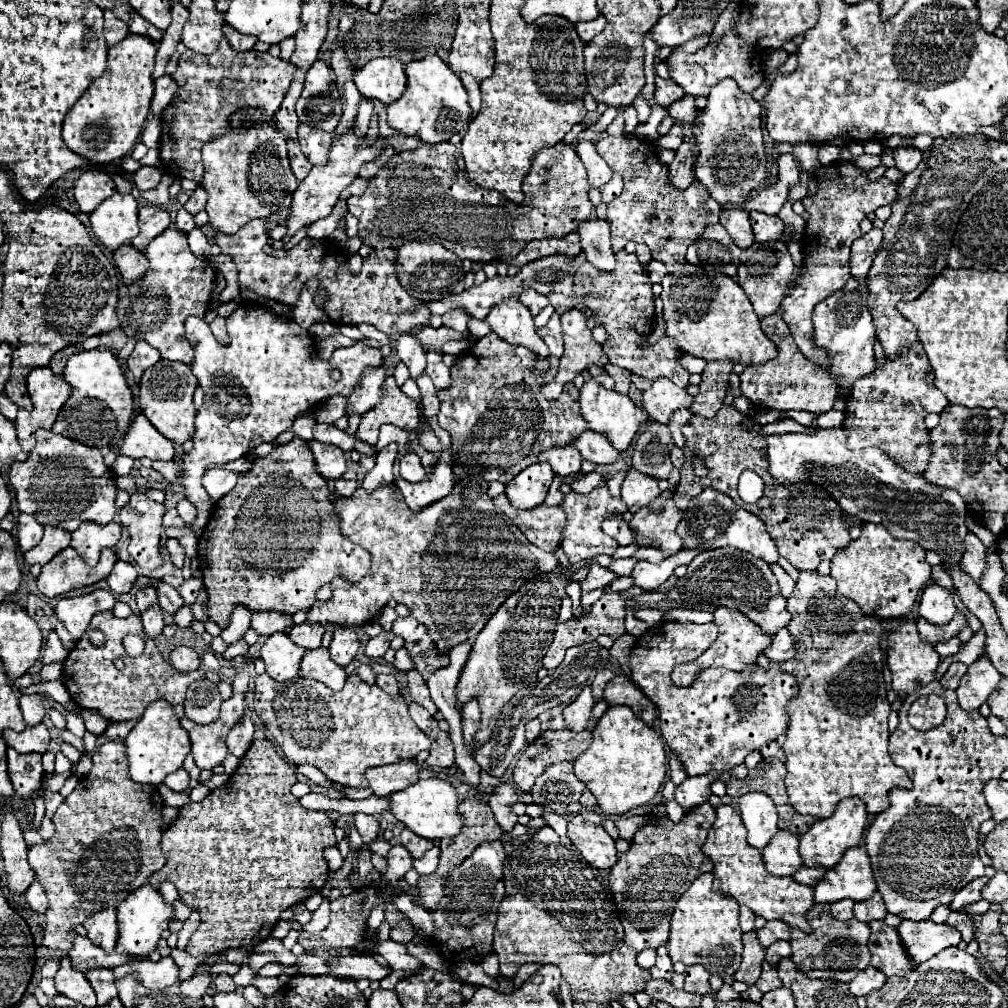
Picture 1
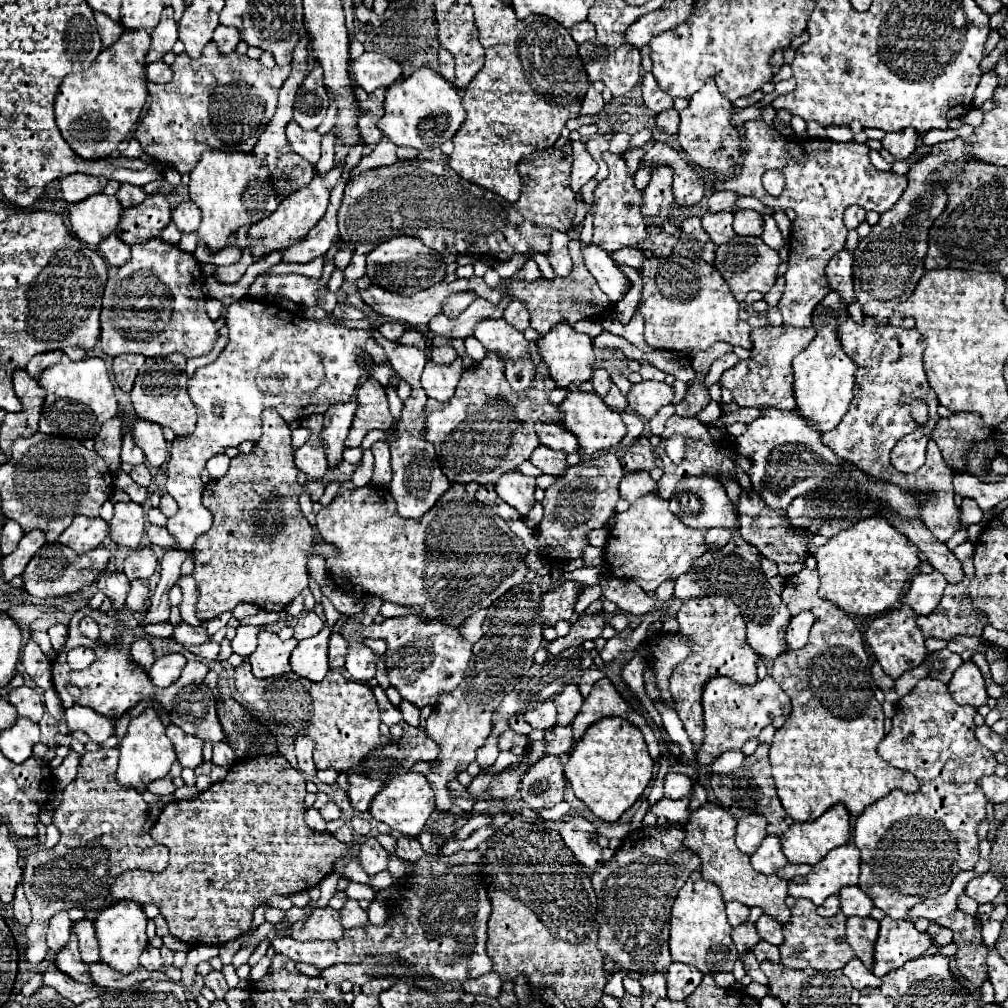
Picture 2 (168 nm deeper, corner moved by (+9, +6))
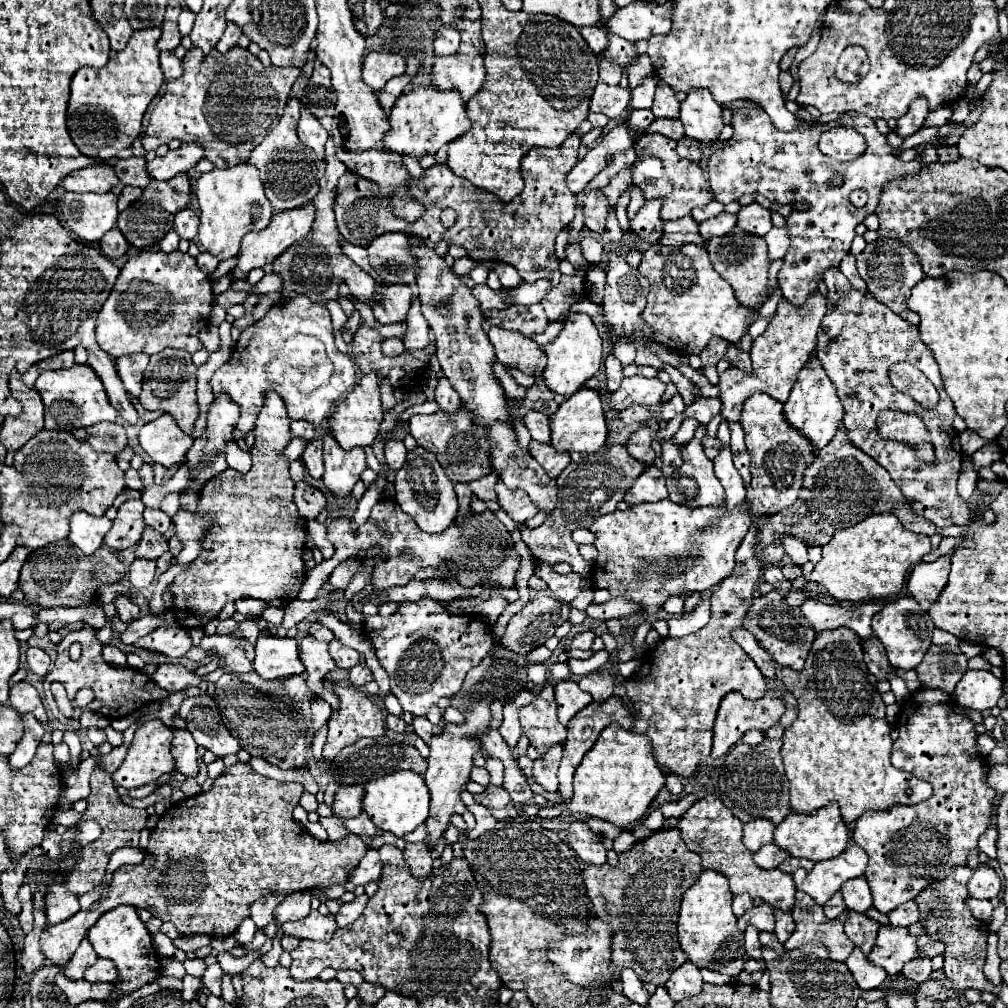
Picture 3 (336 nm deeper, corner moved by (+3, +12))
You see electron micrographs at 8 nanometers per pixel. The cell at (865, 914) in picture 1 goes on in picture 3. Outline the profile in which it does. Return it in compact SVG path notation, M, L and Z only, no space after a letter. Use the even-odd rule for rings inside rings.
M855 877L845 881L841 887L841 893L843 893L845 905L855 913L865 913L873 905L871 891L865 877Z

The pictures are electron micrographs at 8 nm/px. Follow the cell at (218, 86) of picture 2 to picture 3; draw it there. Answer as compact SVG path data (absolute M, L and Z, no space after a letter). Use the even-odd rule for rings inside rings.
M233 47L227 53L211 49L209 55L189 49L183 59L183 75L167 81L165 93L149 115L141 143L145 151L151 151L179 139L181 143L199 143L215 167L247 163L255 145L279 123L291 85L299 73L301 69L297 67L265 67L241 47Z

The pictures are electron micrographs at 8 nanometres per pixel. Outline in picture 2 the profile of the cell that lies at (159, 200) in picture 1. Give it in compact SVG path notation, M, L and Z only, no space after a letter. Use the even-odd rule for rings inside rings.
M121 185L121 189L115 193L117 201L121 203L121 207L135 207L137 203L141 203L145 199L145 193L141 187L135 187L135 185Z

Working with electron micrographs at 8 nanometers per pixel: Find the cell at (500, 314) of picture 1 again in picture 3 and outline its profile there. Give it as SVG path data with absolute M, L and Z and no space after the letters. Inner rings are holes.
M489 327L487 335L495 347L497 359L503 365L517 367L527 375L545 369L543 349L533 339L527 339L525 335L519 335L517 331L507 331L503 327Z

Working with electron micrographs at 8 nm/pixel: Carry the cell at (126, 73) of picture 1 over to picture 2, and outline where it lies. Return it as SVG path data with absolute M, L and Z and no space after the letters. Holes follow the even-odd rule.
M145 29L125 31L113 47L97 55L89 69L63 79L55 99L55 117L63 139L79 157L105 159L129 137L147 99L145 55L149 45L151 37Z

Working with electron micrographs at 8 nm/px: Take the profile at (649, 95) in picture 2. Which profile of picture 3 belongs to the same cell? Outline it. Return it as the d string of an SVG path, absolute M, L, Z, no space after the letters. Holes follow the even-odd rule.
M659 79L657 83L657 91L655 91L655 101L651 111L655 113L655 117L669 117L669 119L677 119L679 117L679 103L675 99L675 93L671 87L667 87L667 83L663 83Z

